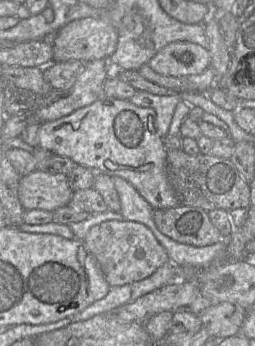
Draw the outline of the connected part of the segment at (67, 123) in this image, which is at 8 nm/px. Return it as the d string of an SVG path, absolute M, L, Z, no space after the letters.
M101 96L67 116L42 123L38 131L38 147L68 157L76 165L123 178L153 209L173 208L180 203L168 181L165 138L157 133L155 119L156 113L152 108Z

